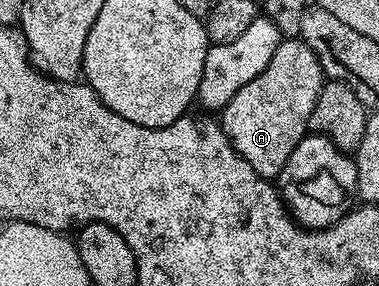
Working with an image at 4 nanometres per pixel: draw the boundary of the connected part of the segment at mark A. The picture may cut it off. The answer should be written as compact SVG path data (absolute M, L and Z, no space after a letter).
M281 38L278 49L252 81L242 85L222 108L224 135L233 149L263 178L272 181L280 174L286 157L308 131L308 118L322 86L316 54L299 38Z

